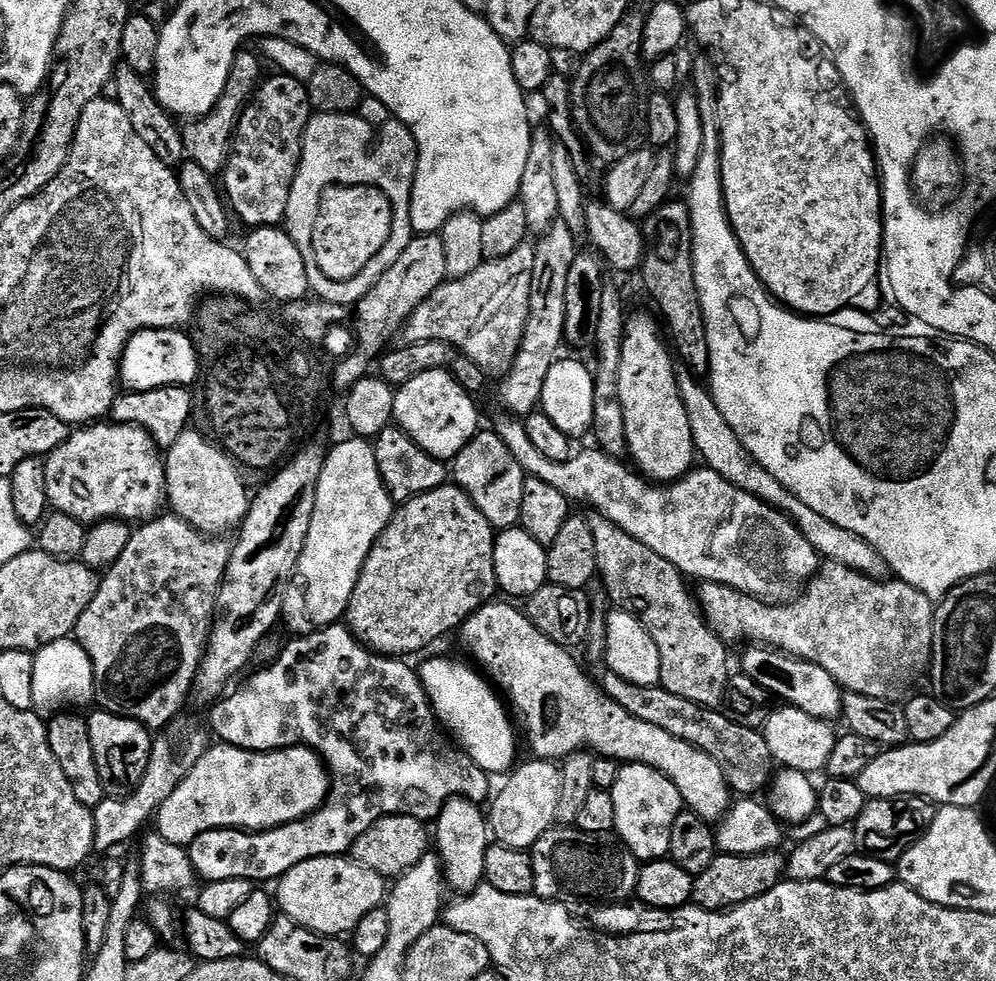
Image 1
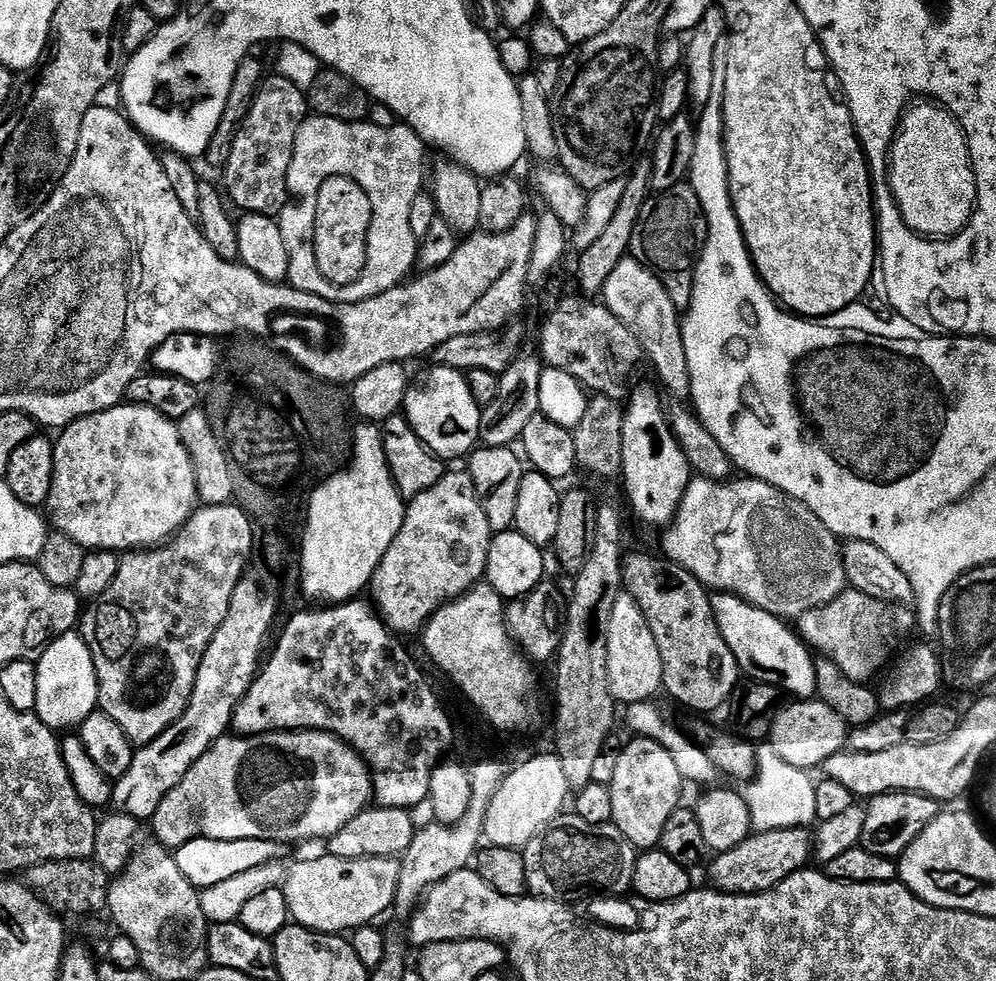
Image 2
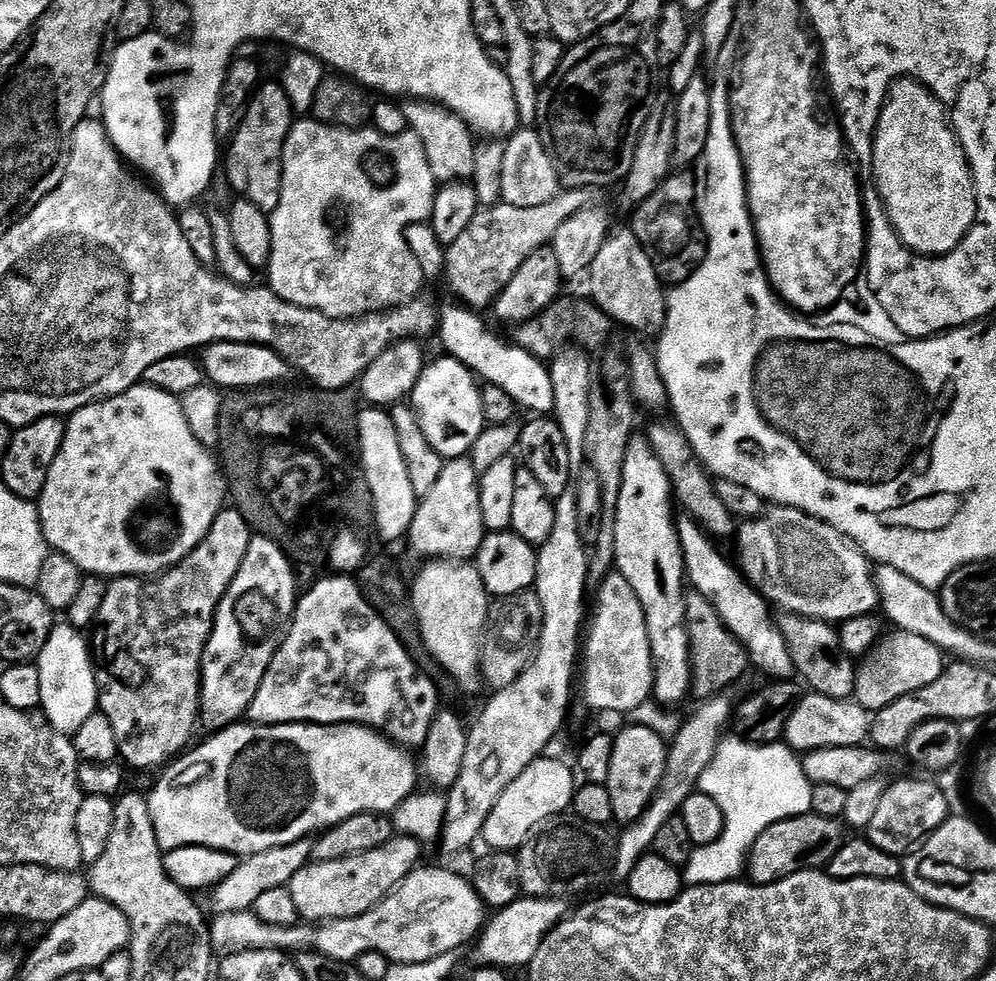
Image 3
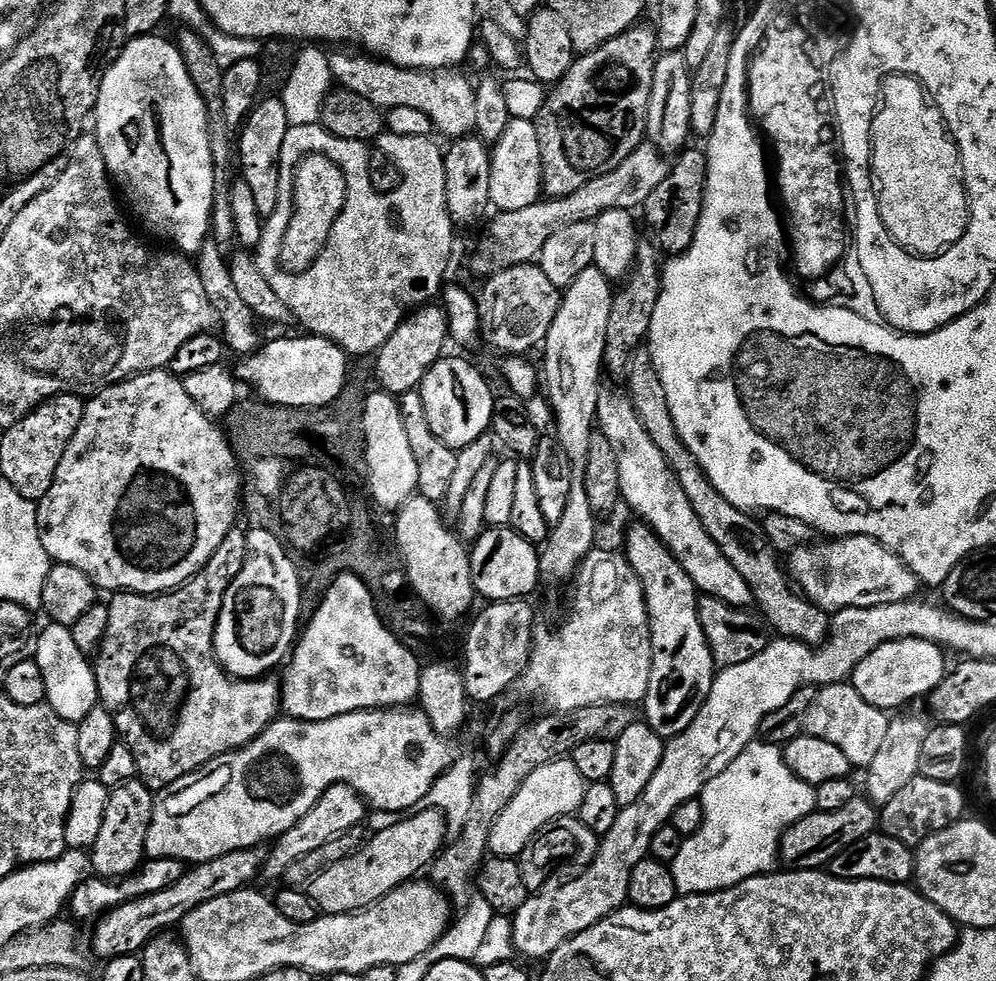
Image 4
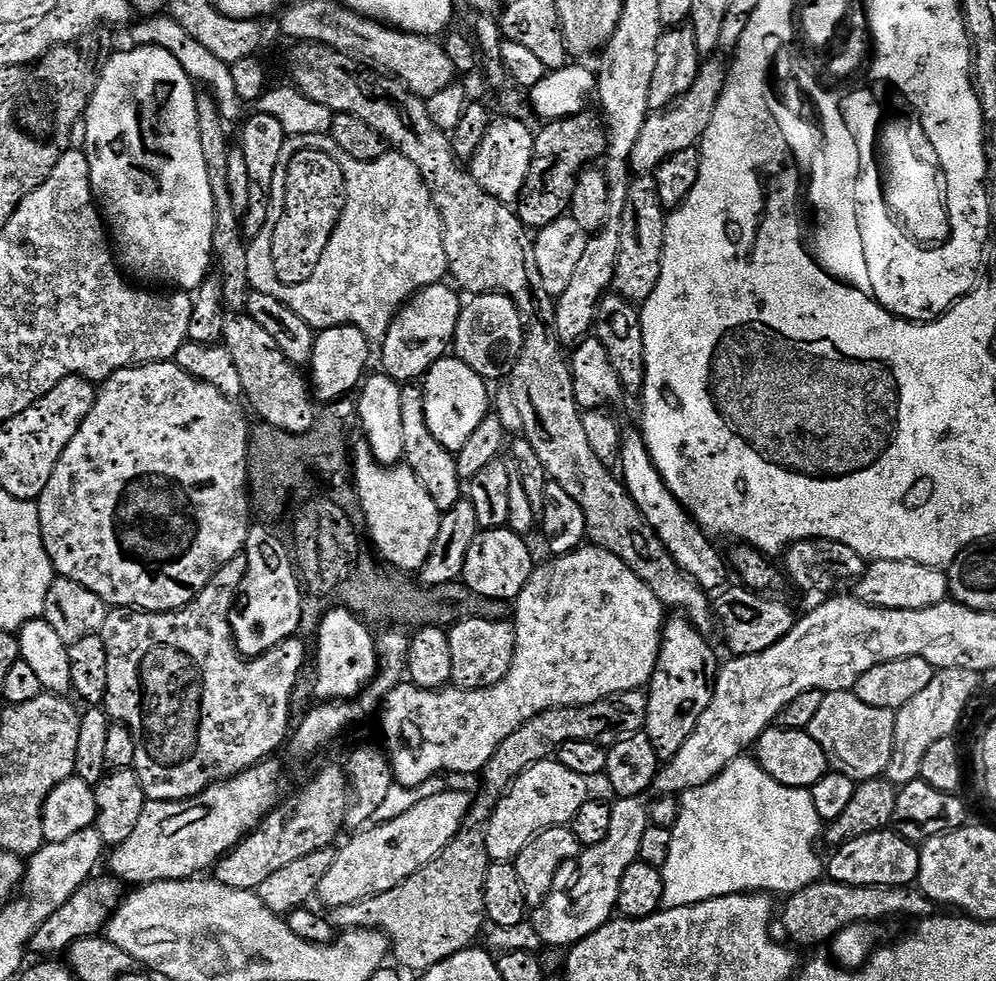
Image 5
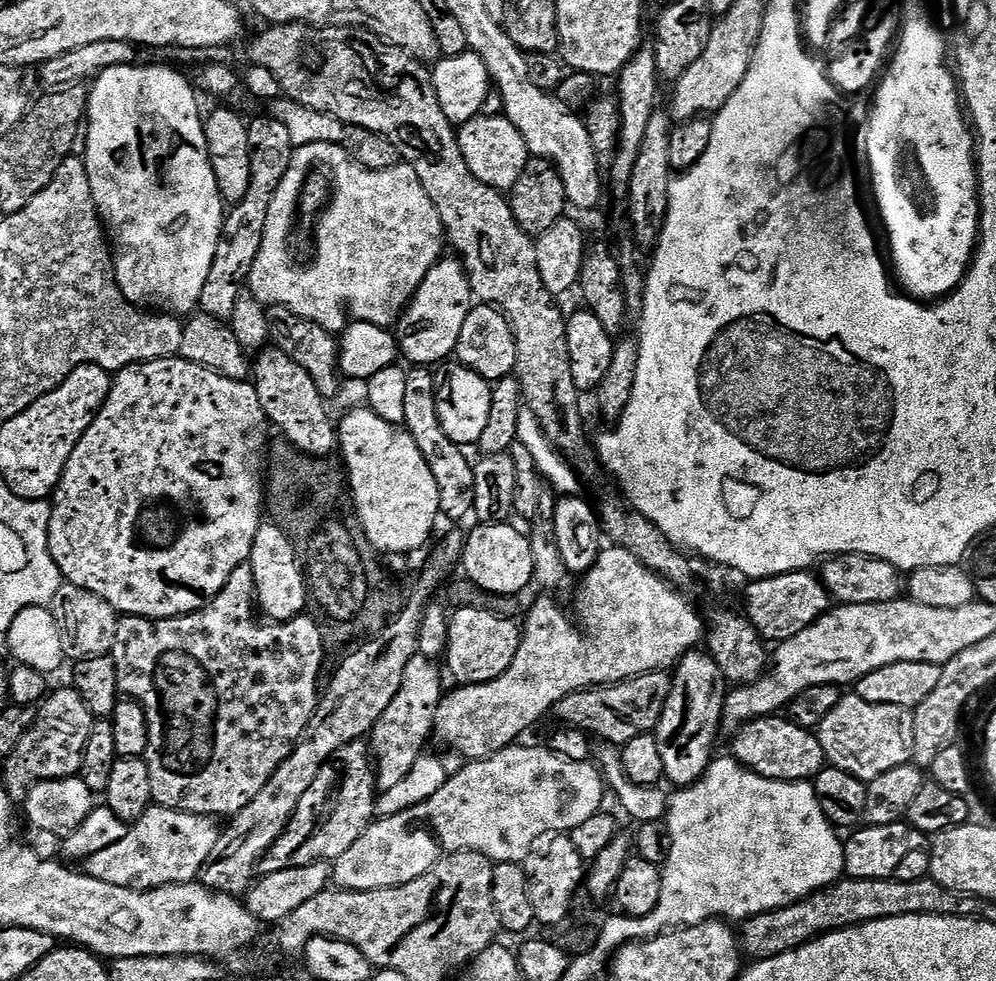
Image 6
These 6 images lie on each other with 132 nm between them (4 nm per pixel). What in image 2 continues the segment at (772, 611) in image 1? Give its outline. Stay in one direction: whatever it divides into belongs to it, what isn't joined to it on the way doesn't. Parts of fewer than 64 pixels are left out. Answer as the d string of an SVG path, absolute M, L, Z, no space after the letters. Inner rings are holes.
M845 590L829 604L799 616L798 624L798 635L809 649L817 648L823 659L833 660L838 670L842 670L842 674L855 684L868 684L889 667L890 661L905 643L903 640L911 634L912 628L914 632L918 621L911 607L894 604L891 600L870 598L870 594L855 590Z

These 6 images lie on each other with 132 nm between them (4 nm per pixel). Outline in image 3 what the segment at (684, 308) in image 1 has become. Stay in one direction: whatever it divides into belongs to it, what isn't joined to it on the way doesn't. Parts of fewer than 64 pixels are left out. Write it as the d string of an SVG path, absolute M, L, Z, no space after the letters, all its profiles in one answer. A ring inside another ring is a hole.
M676 170L662 181L658 190L641 204L635 205L630 230L635 233L640 245L646 249L656 272L665 285L675 286L688 279L694 266L703 264L704 228L696 213L696 180L691 171Z

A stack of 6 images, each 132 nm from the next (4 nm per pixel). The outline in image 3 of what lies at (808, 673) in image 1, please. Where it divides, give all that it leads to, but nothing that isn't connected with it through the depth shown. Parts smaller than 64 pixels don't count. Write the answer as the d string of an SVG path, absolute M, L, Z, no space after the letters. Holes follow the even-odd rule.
M684 518L678 524L680 545L684 551L686 580L695 591L700 592L714 606L722 622L744 645L751 663L772 676L793 675L790 650L782 638L777 621L772 620L770 605L764 595L749 582L739 567L736 568L716 549L717 541L704 531L695 519Z

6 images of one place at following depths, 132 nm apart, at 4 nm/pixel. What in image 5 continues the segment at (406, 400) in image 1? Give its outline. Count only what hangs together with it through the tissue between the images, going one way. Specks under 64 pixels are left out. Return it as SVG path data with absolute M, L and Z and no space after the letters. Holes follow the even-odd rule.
M445 358L439 360L423 377L422 387L424 390L426 426L430 426L430 432L434 434L434 438L438 438L438 442L442 442L442 446L446 446L449 452L459 454L462 446L466 446L467 440L470 439L470 434L474 434L474 430L478 430L478 426L482 423L484 417L489 415L489 385L483 376L479 376L477 372L470 370L470 366L466 366L466 362L455 358Z

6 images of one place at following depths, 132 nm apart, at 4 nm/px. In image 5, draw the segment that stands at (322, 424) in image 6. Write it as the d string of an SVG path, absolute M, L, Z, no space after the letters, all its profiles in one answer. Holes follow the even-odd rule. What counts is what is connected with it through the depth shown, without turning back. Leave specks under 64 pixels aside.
M240 312L225 317L221 341L238 367L244 396L265 424L288 433L306 433L317 421L318 412L302 384L297 367L282 354L274 338L247 314Z

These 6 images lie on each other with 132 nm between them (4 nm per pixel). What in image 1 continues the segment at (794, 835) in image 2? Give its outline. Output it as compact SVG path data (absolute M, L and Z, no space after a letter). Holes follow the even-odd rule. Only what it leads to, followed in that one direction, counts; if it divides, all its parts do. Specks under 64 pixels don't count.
M783 851L763 852L749 856L726 856L717 854L714 862L702 870L702 874L694 877L692 882L691 903L698 908L705 908L711 912L726 912L730 908L737 908L778 886L786 876L786 856Z

